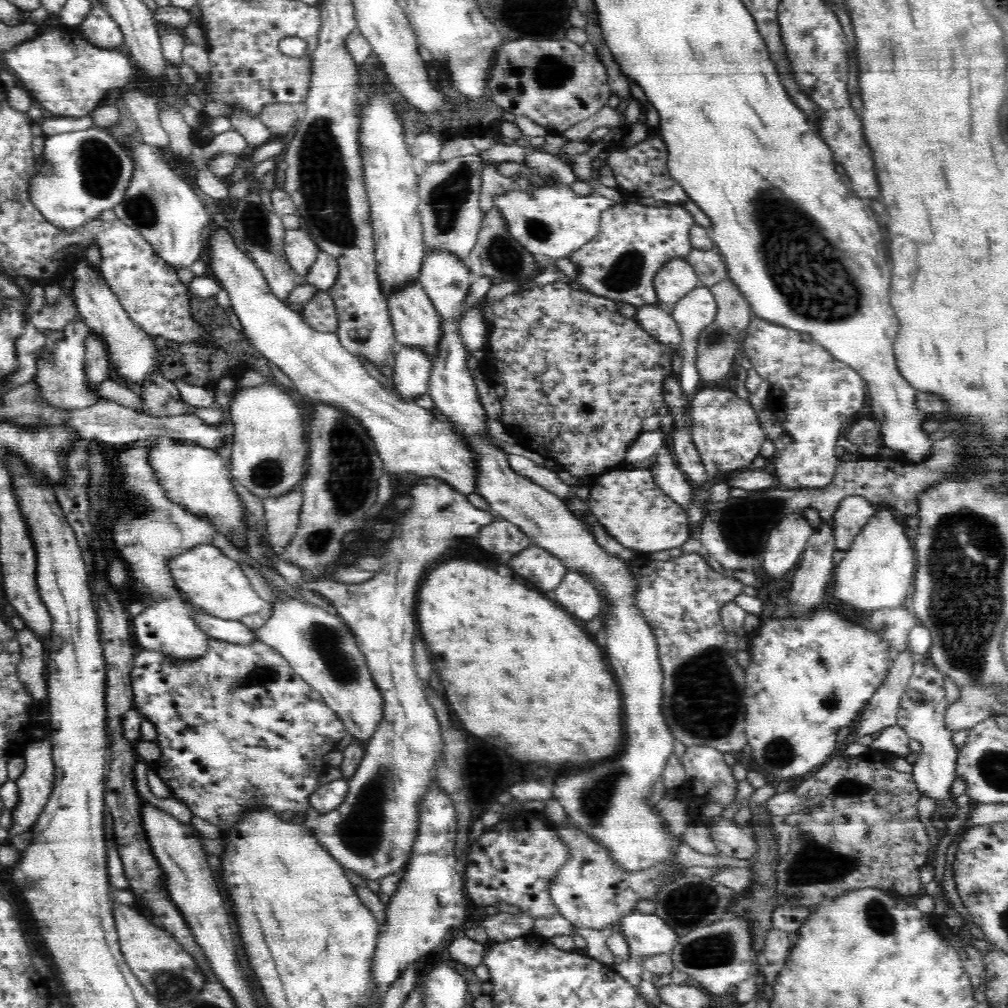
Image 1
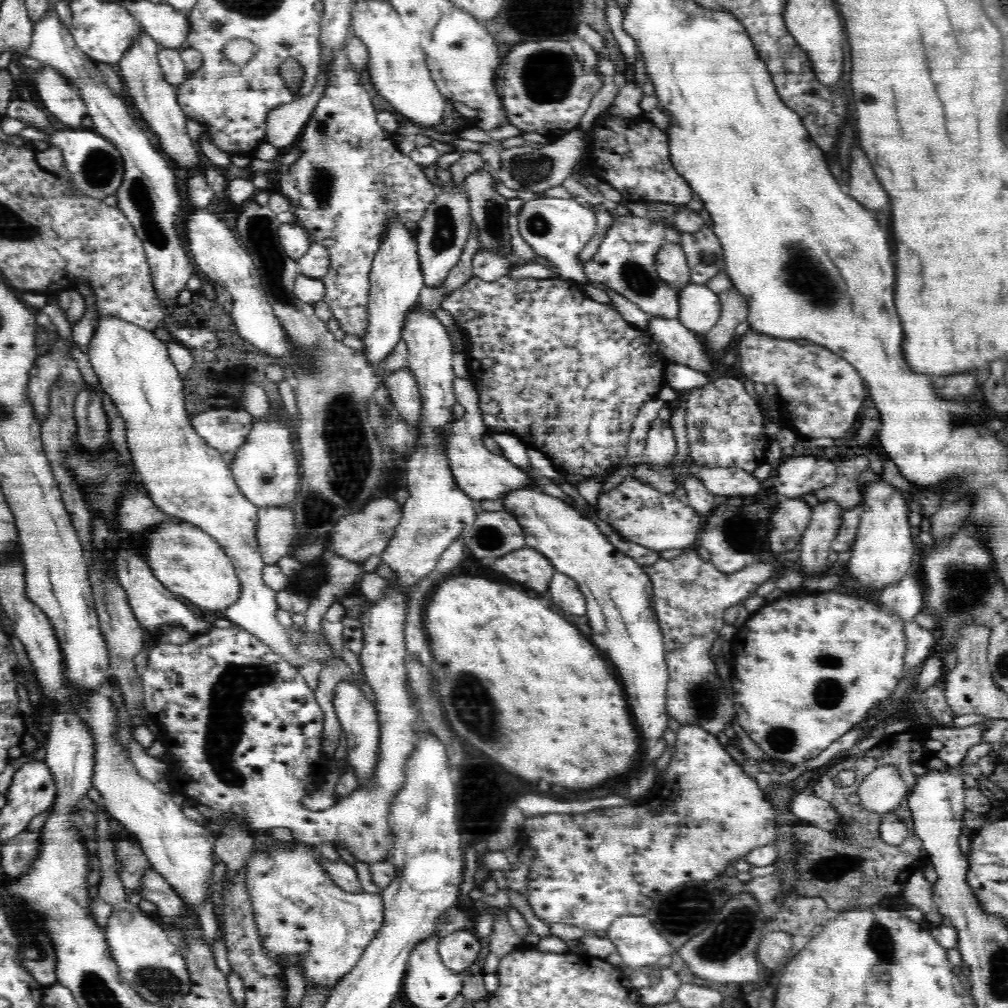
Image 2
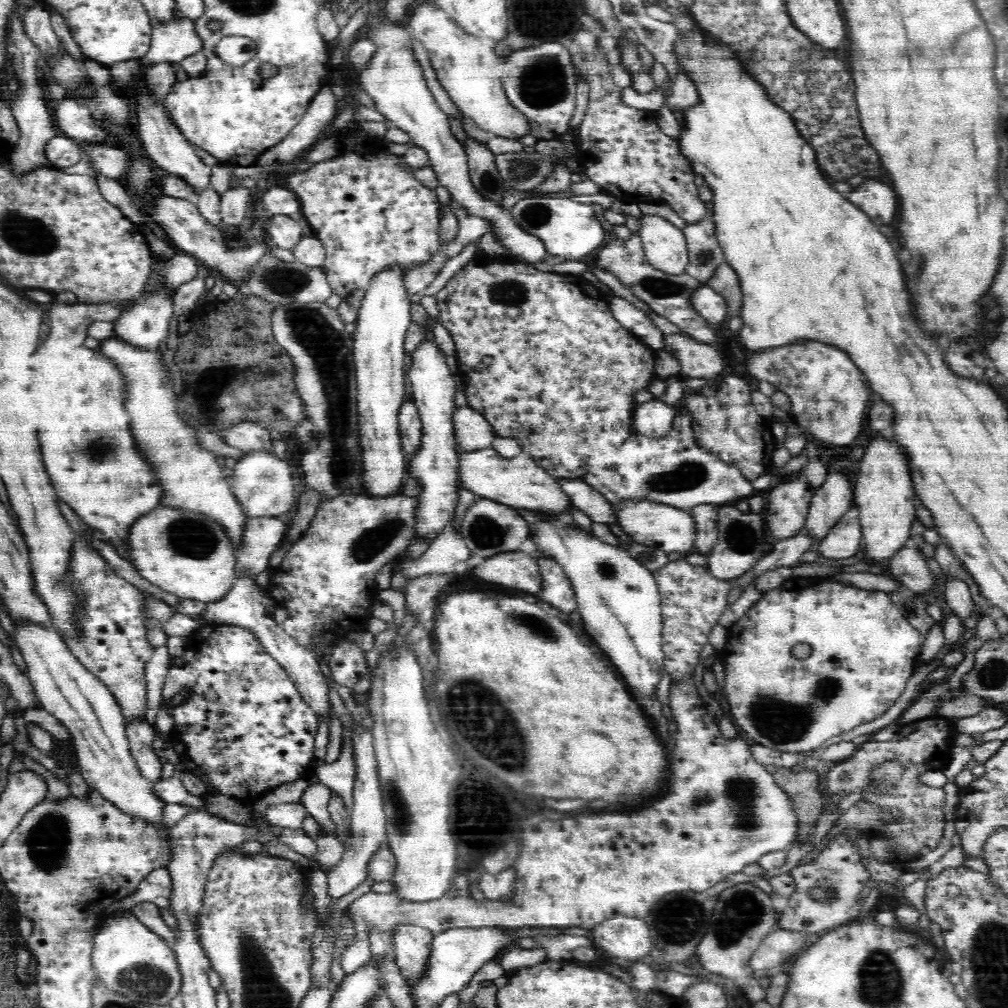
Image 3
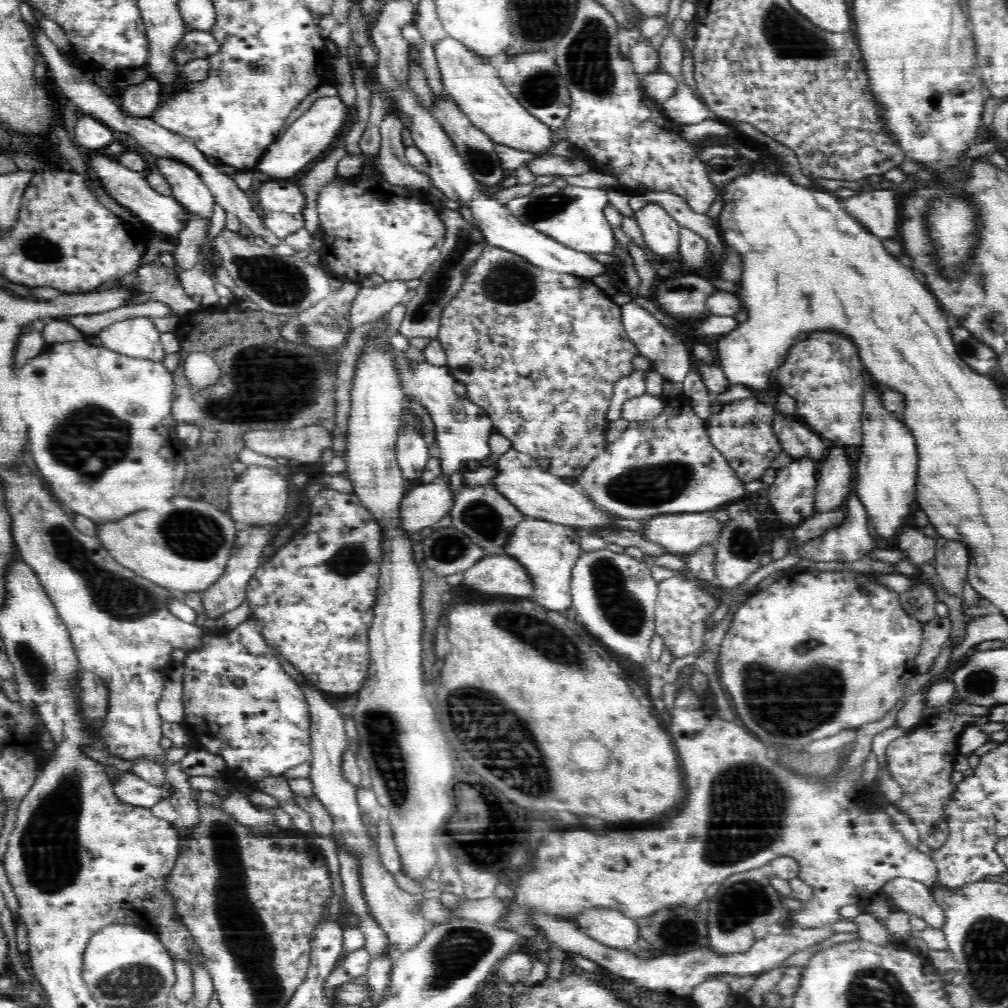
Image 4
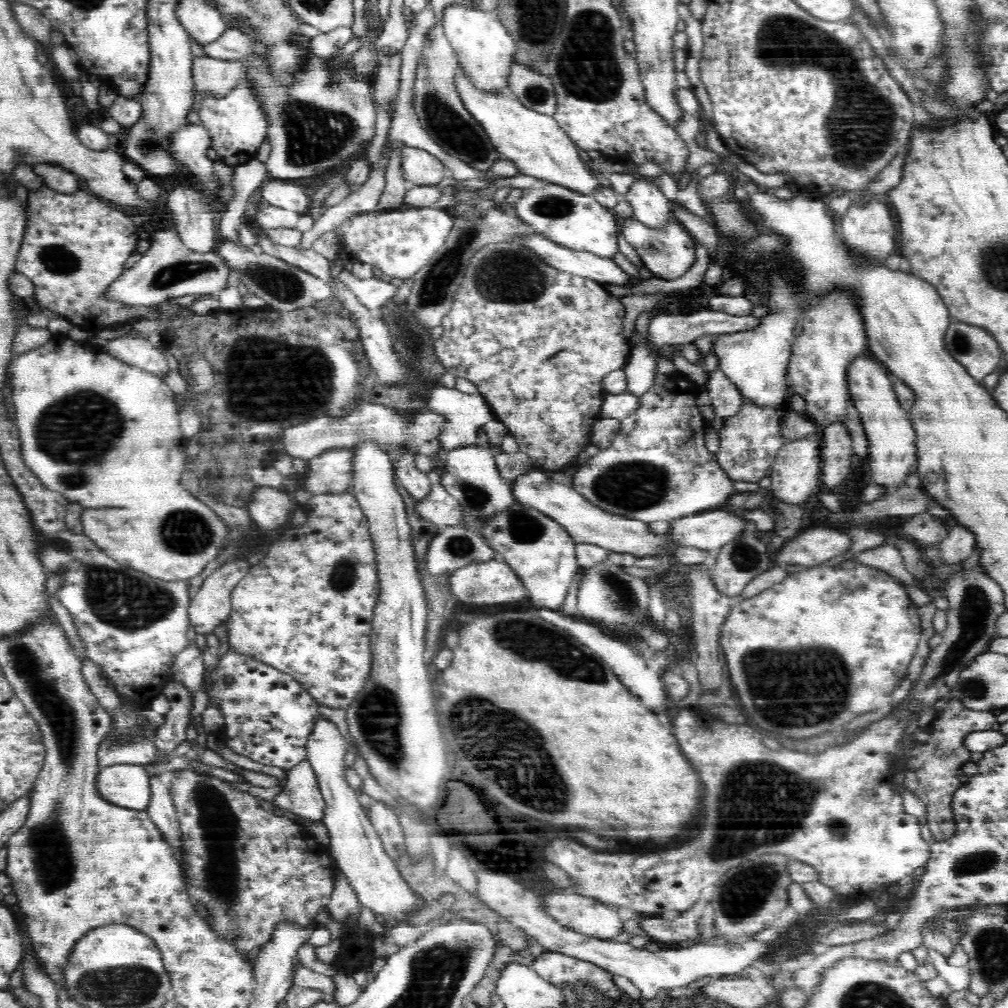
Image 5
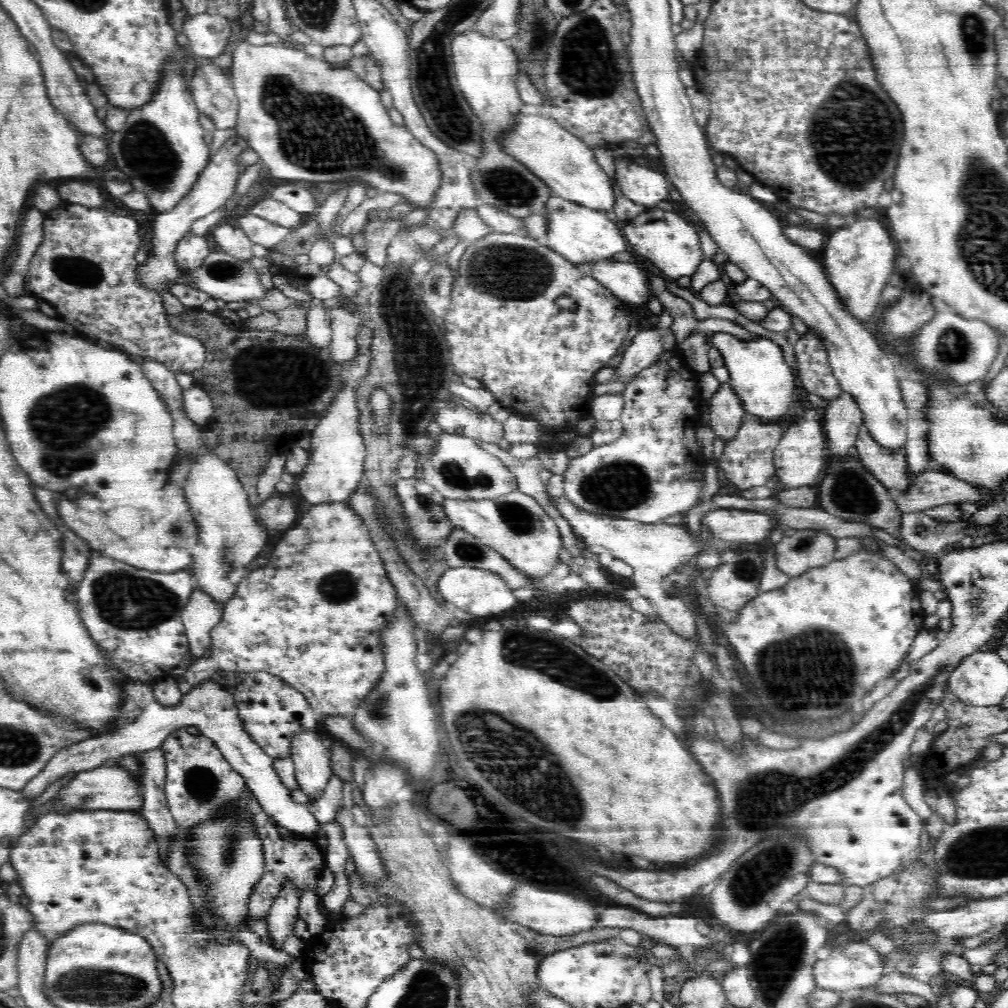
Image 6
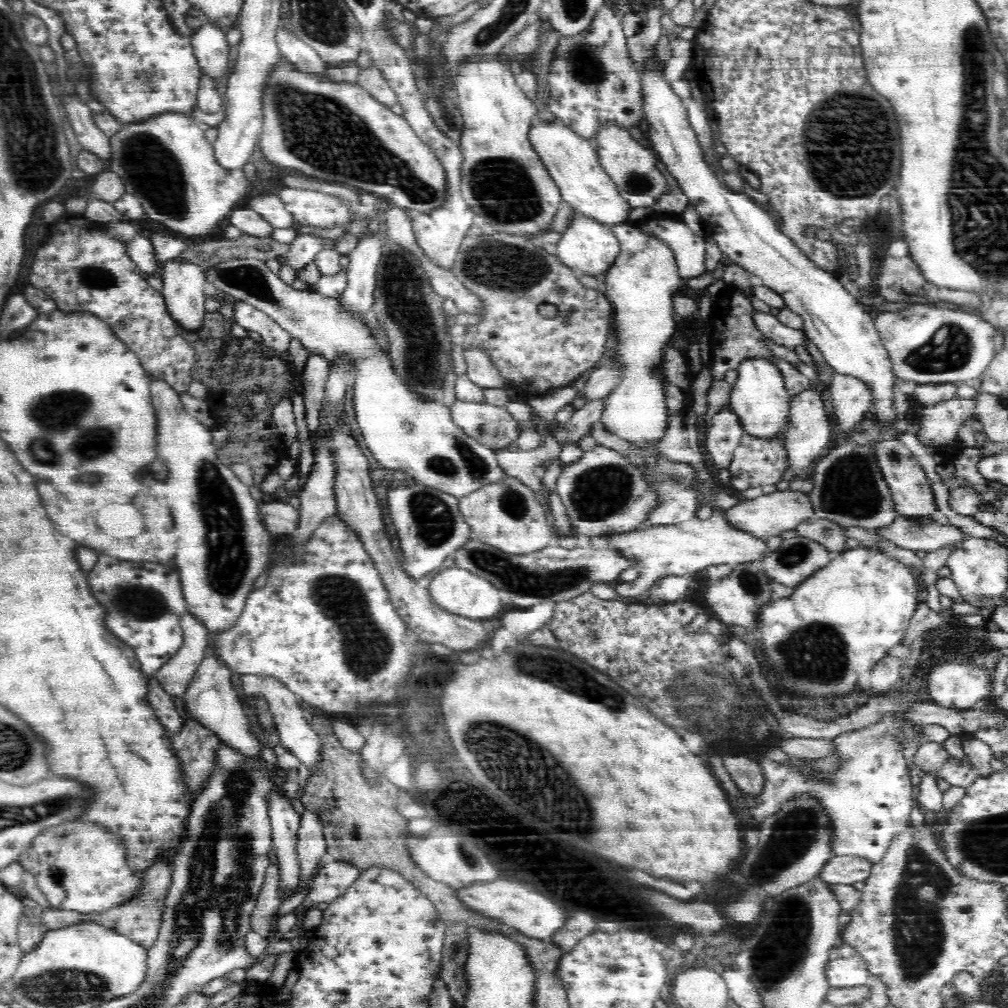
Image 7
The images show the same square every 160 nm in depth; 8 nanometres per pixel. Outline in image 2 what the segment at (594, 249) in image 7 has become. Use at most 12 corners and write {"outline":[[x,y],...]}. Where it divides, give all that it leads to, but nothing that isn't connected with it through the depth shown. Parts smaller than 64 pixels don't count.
{"outline":[[544,197],[515,217],[520,236],[587,282],[578,253],[596,234],[586,203]]}

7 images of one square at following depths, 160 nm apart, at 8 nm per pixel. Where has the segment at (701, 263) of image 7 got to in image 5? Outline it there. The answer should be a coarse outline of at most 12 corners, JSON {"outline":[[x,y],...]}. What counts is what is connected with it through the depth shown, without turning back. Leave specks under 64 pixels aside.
{"outline":[[673,217],[662,230],[635,218],[620,231],[660,279],[683,275],[698,242]]}

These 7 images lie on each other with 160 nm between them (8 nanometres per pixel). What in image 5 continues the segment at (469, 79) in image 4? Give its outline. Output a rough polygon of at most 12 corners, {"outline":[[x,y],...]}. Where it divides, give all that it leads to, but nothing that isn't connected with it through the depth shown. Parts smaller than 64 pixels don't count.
{"outline":[[458,66],[456,91],[521,174],[576,193],[600,185],[552,116],[488,94]]}

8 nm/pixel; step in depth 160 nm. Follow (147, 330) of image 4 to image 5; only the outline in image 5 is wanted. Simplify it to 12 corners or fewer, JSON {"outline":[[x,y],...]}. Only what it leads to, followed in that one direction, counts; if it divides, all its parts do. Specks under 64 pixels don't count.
{"outline":[[125,334],[104,352],[158,377],[169,373],[162,348]]}

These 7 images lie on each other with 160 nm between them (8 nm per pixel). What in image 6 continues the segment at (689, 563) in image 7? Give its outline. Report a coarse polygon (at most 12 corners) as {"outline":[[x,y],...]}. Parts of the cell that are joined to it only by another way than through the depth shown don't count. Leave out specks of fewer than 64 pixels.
{"outline":[[550,503],[590,552],[632,566],[634,588],[692,640],[687,599],[660,586],[702,542],[684,526],[588,514]]}

